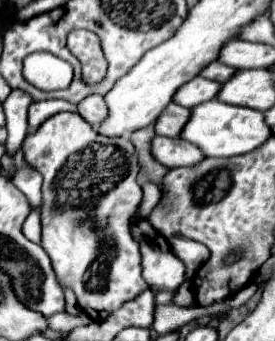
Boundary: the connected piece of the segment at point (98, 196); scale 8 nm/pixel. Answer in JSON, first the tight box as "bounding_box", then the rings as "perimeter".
{"bounding_box":[22,113,150,321],"perimeter":[[[56,113],[46,119],[34,133],[22,141],[22,153],[28,165],[36,167],[42,177],[42,249],[52,261],[58,283],[70,287],[76,295],[78,307],[90,315],[92,321],[104,321],[110,313],[120,309],[124,303],[136,299],[150,285],[142,279],[138,243],[130,235],[128,217],[142,201],[142,189],[136,183],[138,161],[130,139],[108,139],[96,135],[96,131],[80,119],[76,113]]]}

